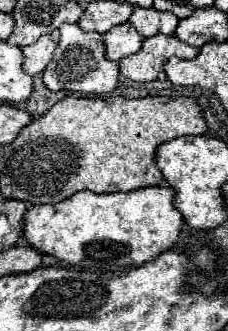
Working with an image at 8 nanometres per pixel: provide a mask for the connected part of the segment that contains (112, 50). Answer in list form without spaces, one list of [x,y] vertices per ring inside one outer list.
[[[122,23],[120,27],[114,27],[104,35],[104,45],[106,45],[106,59],[118,61],[130,53],[136,53],[142,45],[142,37],[134,27]]]

